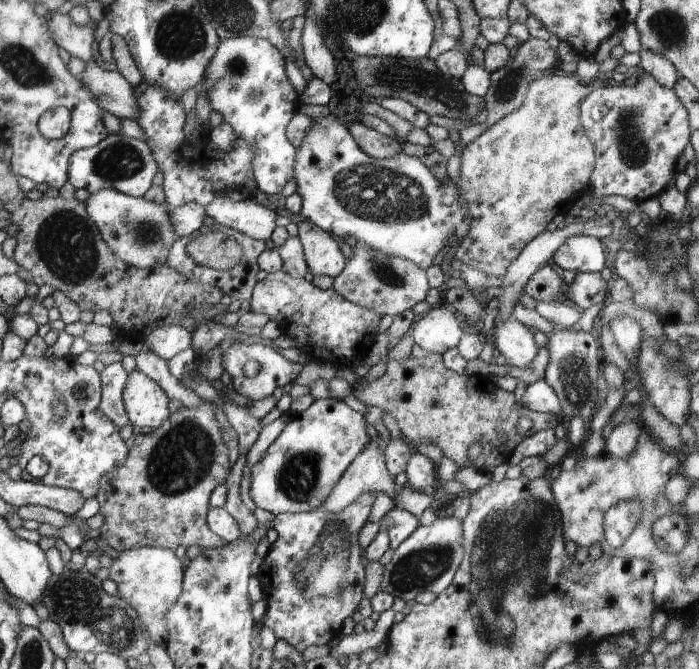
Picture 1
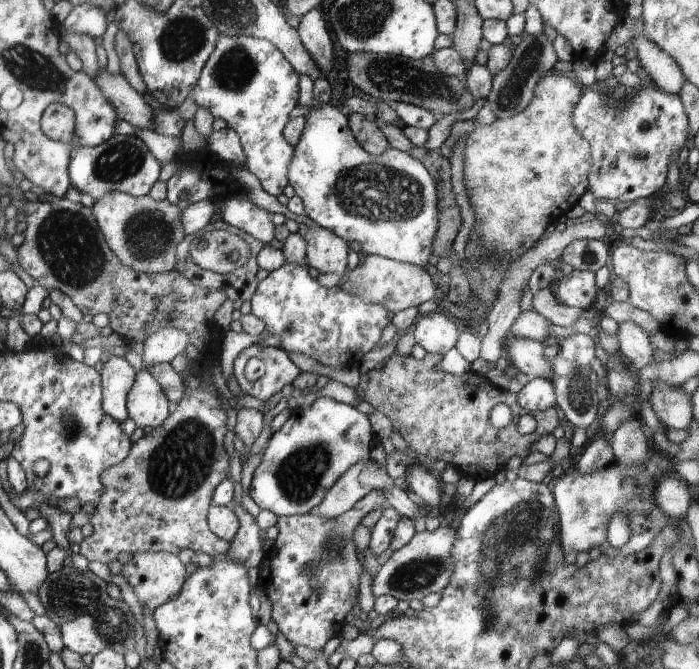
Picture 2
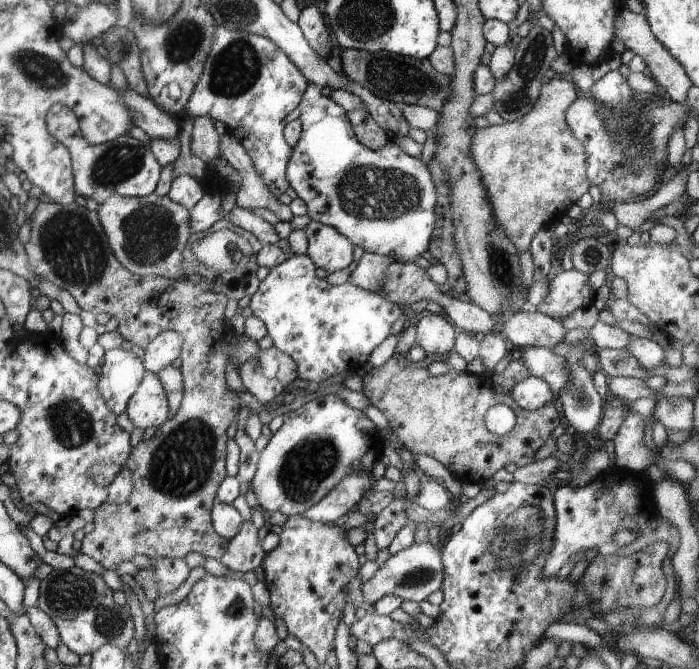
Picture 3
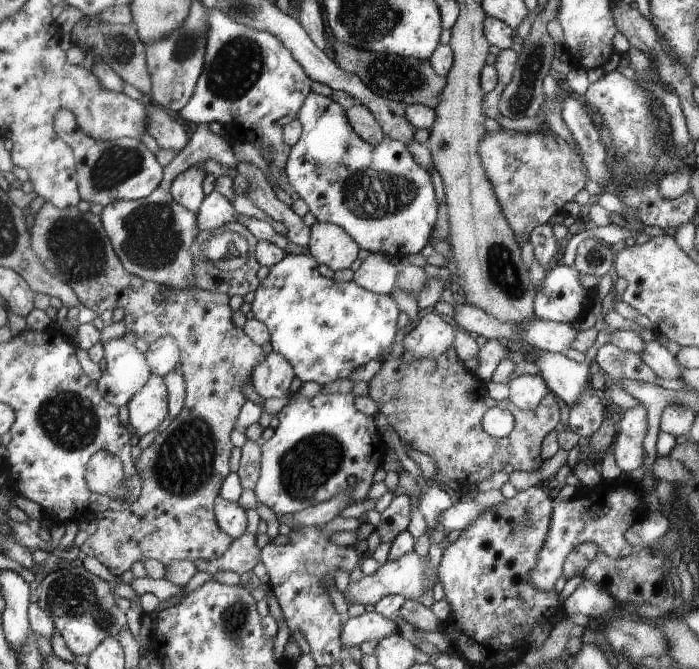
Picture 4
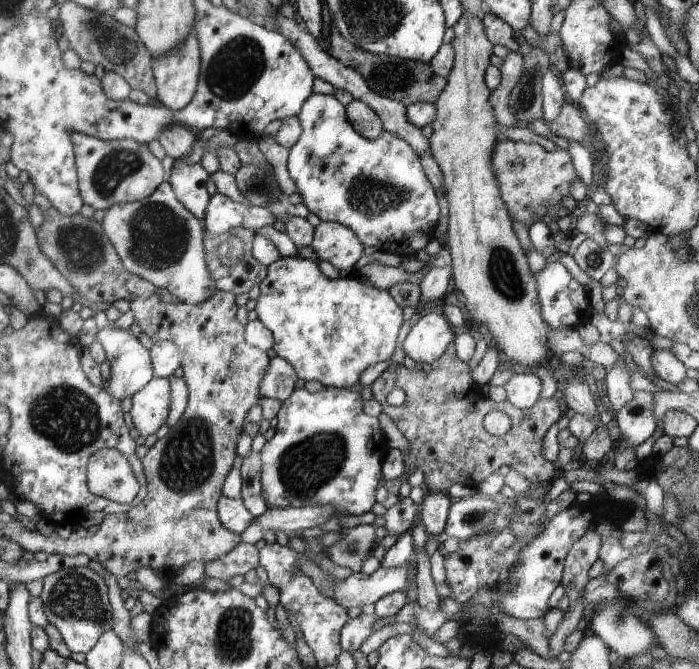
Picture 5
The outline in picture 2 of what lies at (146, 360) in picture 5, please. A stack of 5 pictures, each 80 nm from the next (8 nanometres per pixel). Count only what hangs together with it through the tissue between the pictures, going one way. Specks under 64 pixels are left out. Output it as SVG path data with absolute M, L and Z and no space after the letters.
M109 355L109 360L104 363L104 367L99 372L101 374L101 385L106 386L106 410L110 410L110 414L114 414L114 418L118 422L124 422L129 417L127 398L136 382L137 372L128 364L124 357Z

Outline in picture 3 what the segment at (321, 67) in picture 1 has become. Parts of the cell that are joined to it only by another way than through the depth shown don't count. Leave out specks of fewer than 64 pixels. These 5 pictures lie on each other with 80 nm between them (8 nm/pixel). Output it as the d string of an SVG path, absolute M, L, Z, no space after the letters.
M312 4L301 10L297 23L305 34L310 48L313 48L314 52L317 52L323 59L328 60L332 47L330 46L329 26L324 17L325 14Z

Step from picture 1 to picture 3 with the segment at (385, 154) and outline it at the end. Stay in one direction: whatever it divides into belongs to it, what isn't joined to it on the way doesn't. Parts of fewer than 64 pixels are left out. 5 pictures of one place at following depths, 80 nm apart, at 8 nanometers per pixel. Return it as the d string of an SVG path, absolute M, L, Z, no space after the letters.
M367 109L348 112L349 121L353 125L357 138L373 151L389 144L388 132L376 121Z

